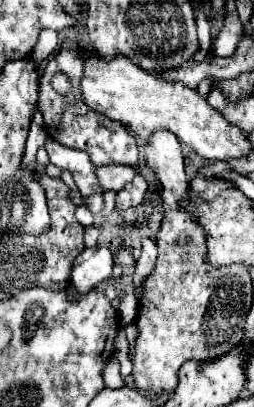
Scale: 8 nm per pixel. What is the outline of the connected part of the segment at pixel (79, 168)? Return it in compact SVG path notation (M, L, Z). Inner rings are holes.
M47 139L45 141L45 149L49 153L51 163L55 163L61 169L69 169L73 173L75 185L81 193L81 197L91 197L93 193L103 193L101 191L101 183L97 183L97 175L89 155L85 155L85 151L77 151L71 147L61 147L61 143L57 143L55 139Z

